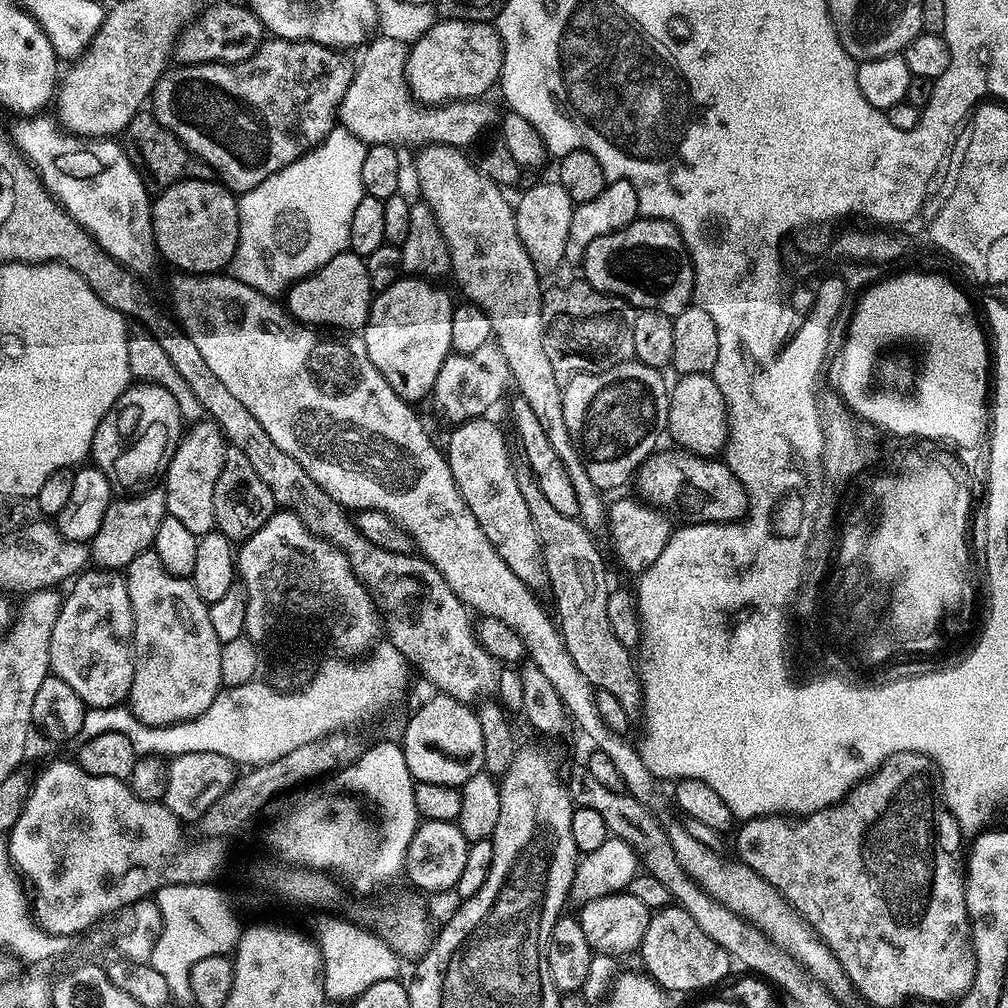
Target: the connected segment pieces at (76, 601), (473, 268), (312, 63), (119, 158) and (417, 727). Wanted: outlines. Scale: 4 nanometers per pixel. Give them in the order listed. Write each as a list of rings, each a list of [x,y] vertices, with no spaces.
[[[85,570],[71,581],[72,593],[63,597],[54,634],[50,634],[50,672],[57,676],[88,708],[123,705],[134,678],[132,665],[132,607],[128,581],[116,570]]]
[[[429,143],[416,156],[416,180],[420,183],[423,203],[430,206],[434,218],[438,218],[438,226],[442,230],[442,238],[446,238],[446,246],[450,250],[452,259],[451,275],[456,276],[460,288],[465,292],[471,303],[477,304],[490,318],[494,342],[500,347],[500,353],[508,363],[508,375],[514,388],[517,388],[519,399],[534,410],[538,423],[546,433],[550,446],[554,446],[554,454],[562,462],[562,466],[570,474],[570,482],[574,482],[574,494],[578,497],[579,521],[589,532],[599,533],[606,524],[606,500],[603,500],[601,489],[590,482],[590,474],[586,474],[586,466],[570,438],[570,430],[566,430],[564,417],[564,390],[558,373],[546,358],[544,345],[544,315],[542,314],[542,287],[540,288],[541,273],[536,271],[534,262],[530,262],[530,254],[522,246],[518,238],[516,213],[513,205],[508,204],[504,197],[505,189],[486,178],[475,163],[472,164],[464,157],[465,153],[459,148],[452,148],[449,144]]]
[[[268,38],[265,39],[254,55],[237,64],[226,64],[223,62],[186,64],[165,71],[152,90],[150,111],[163,128],[170,130],[170,134],[174,134],[174,138],[178,138],[178,142],[182,142],[182,146],[186,146],[188,152],[199,158],[206,166],[210,166],[213,177],[219,183],[229,188],[234,194],[243,194],[254,190],[254,186],[258,186],[258,182],[266,182],[266,178],[270,178],[270,174],[290,166],[290,162],[294,162],[298,158],[302,158],[307,152],[311,152],[312,149],[318,147],[328,137],[332,128],[337,127],[340,103],[352,82],[354,71],[353,61],[348,61],[344,56],[347,55],[343,51],[327,48],[321,44],[312,44],[309,40]]]
[[[24,118],[14,131],[14,143],[24,153],[29,164],[40,173],[40,181],[45,184],[52,196],[66,209],[82,227],[92,235],[114,259],[125,268],[141,270],[158,260],[156,241],[152,238],[152,200],[139,167],[132,163],[127,151],[115,139],[96,138],[81,143],[70,134],[58,130],[55,119]]]
[[[432,694],[409,718],[402,747],[406,766],[416,782],[438,782],[454,788],[474,778],[484,766],[482,726],[478,726],[475,711],[461,700],[443,694]]]

